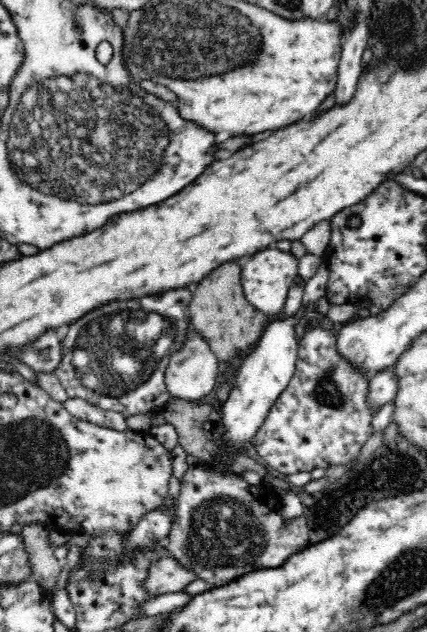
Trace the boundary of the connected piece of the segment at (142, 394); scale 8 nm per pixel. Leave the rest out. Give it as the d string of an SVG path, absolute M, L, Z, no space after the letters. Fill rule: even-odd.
M170 288L170 290L158 292L158 294L132 298L132 300L128 300L128 309L122 308L122 302L108 302L102 308L96 308L86 316L74 320L68 326L68 332L62 341L62 362L58 364L58 368L54 372L63 388L67 390L67 395L70 398L84 399L102 410L118 412L126 418L130 418L134 414L142 414L142 412L159 413L172 396L168 391L160 392L160 382L158 380L152 382L150 376L155 364L165 353L175 353L188 340L188 326L191 323L186 306L190 304L190 296L192 296L192 292L188 288ZM135 310L146 310L146 314L142 316L144 322L137 318L138 314Z

